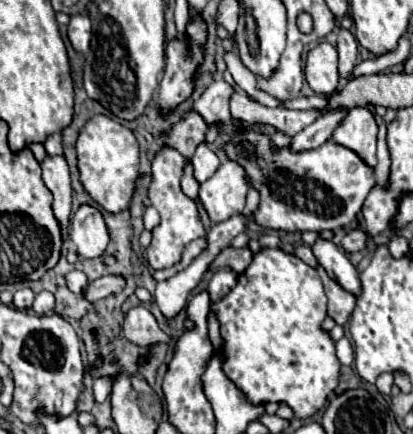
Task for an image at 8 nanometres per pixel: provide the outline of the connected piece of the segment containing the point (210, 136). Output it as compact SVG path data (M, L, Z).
M218 80L214 84L210 84L210 88L204 90L204 94L194 102L194 112L198 112L208 124L208 132L206 133L205 141L207 143L212 143L218 133L220 128L214 130L214 122L222 122L222 128L228 128L230 126L230 110L228 110L228 100L230 100L230 94L232 94L232 88L230 84L226 84L224 80Z

